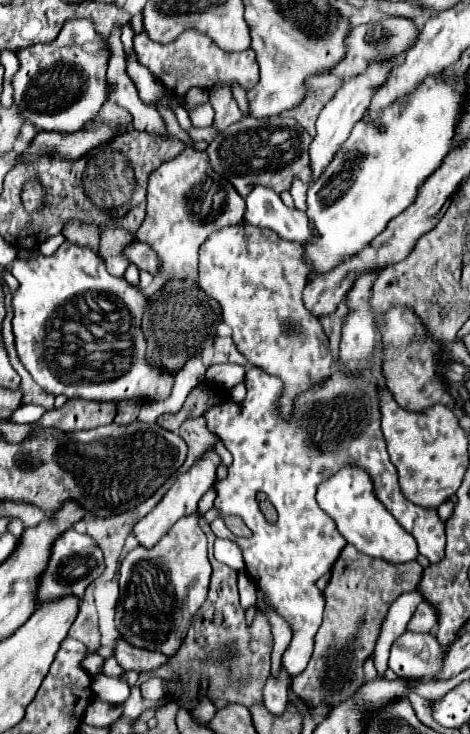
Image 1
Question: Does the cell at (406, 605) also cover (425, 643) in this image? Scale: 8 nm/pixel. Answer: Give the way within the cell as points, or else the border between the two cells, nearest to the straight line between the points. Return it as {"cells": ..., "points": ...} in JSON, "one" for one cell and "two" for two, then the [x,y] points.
{"cells":"two","points":[[389,669],[388,659],[390,657],[390,649],[392,648],[394,641],[399,637],[399,634],[405,633],[406,631]]}

